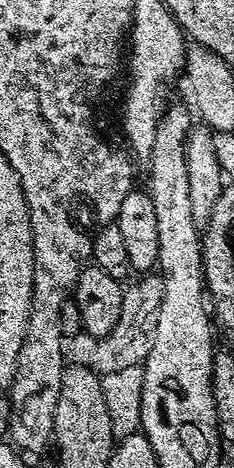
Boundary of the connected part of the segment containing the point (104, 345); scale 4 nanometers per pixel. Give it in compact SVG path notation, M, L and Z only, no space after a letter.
M148 273L137 279L140 280L133 287L129 286L125 290L122 317L118 317L118 325L114 325L114 329L105 339L95 340L96 348L92 351L90 363L101 376L115 376L117 373L128 373L139 368L154 345L164 281L156 273Z

